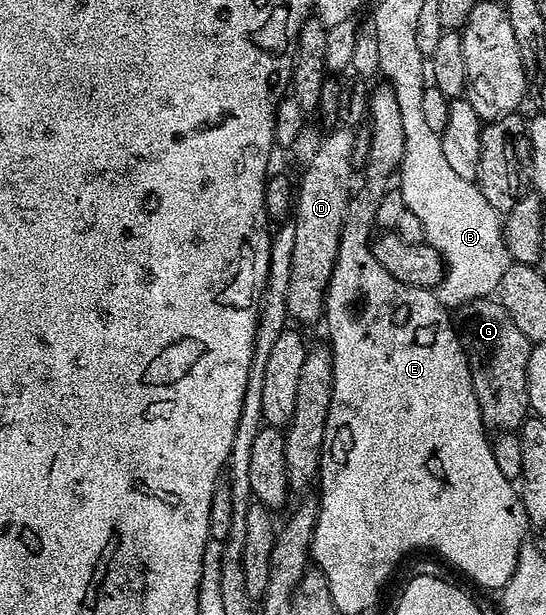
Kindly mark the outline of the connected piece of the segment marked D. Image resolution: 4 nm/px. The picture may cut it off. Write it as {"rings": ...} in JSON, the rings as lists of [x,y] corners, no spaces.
{"rings":[[[347,126],[329,131],[324,144],[317,146],[300,176],[300,188],[298,184],[294,196],[294,252],[290,254],[290,290],[286,294],[289,317],[297,325],[312,324],[324,314],[324,296],[338,258],[342,222],[346,222],[348,179],[352,176],[352,147],[356,144],[356,135]]]}

